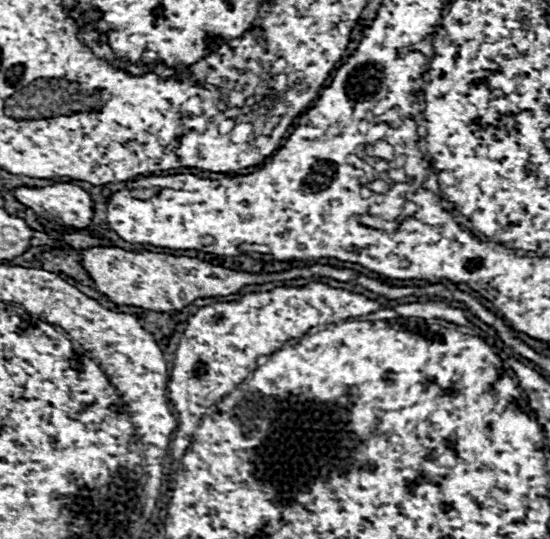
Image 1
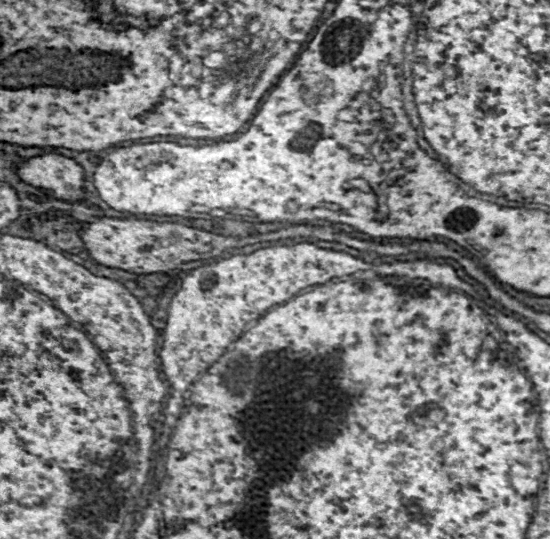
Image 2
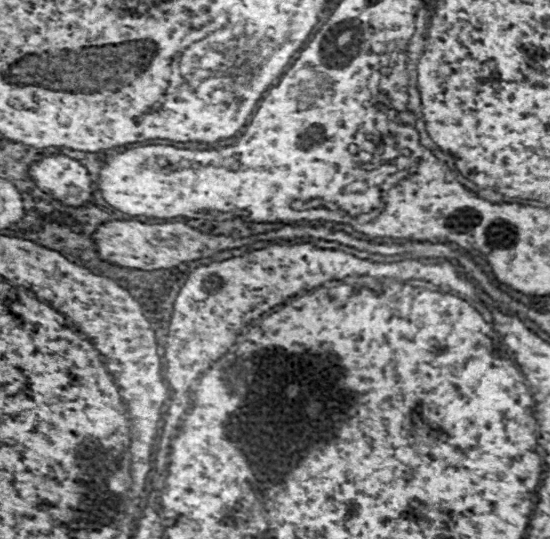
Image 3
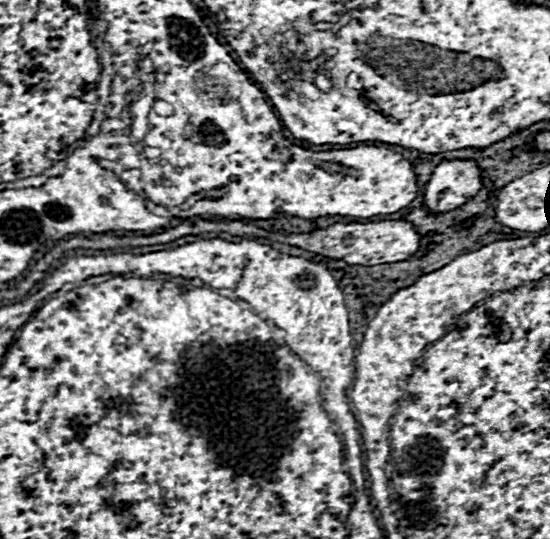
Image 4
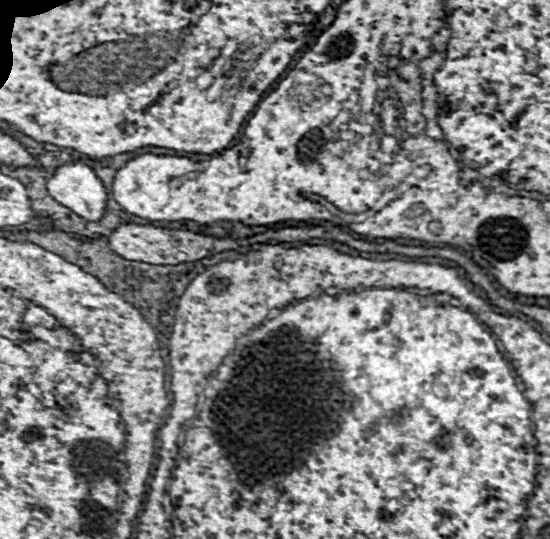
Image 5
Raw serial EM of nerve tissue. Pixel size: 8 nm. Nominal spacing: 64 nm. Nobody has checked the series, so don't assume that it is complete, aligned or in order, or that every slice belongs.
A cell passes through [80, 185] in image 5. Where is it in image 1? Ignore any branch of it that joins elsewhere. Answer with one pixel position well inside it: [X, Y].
[66, 205]

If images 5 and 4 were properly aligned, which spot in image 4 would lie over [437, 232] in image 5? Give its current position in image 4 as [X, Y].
[85, 223]

